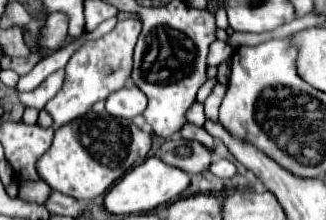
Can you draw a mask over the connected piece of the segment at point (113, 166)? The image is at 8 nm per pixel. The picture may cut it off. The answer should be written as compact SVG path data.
M93 111L85 117L55 129L51 147L37 161L39 177L51 187L73 199L95 199L103 195L133 165L145 161L151 149L151 135L143 133L127 119L115 119Z

